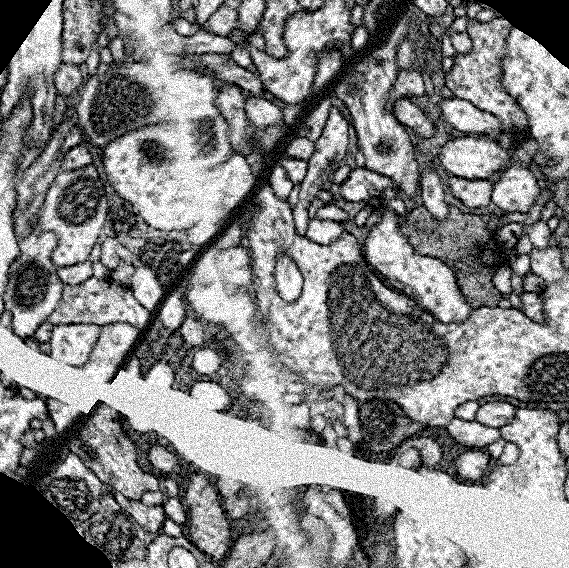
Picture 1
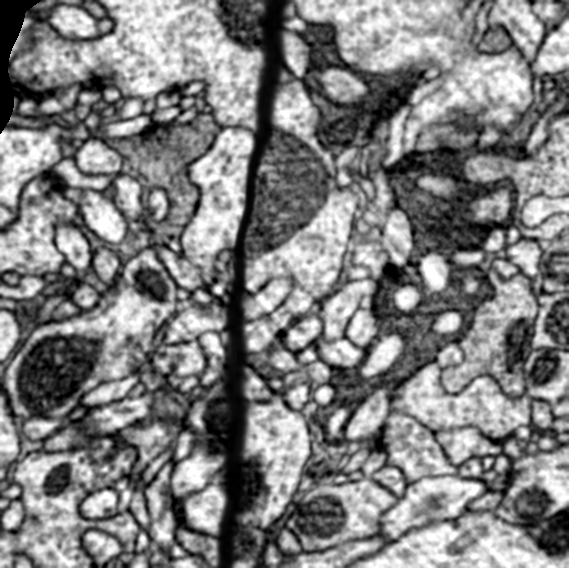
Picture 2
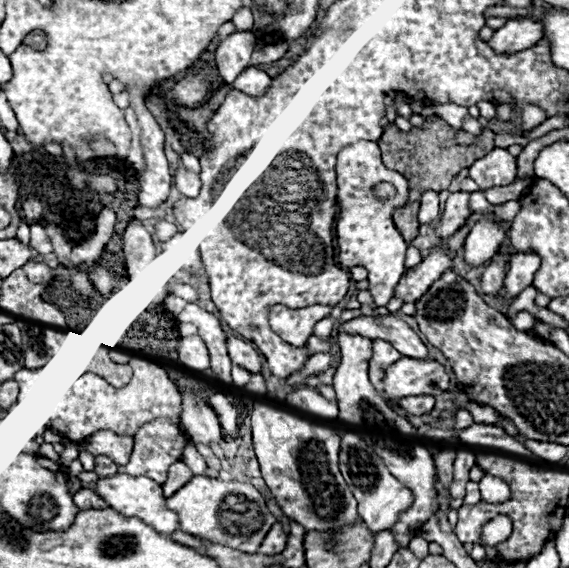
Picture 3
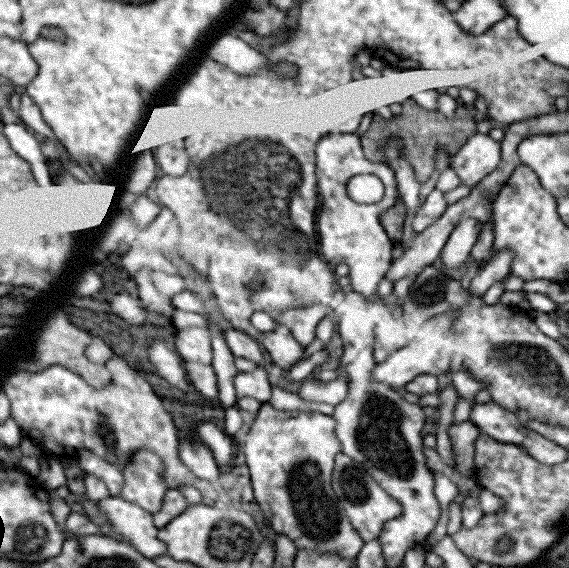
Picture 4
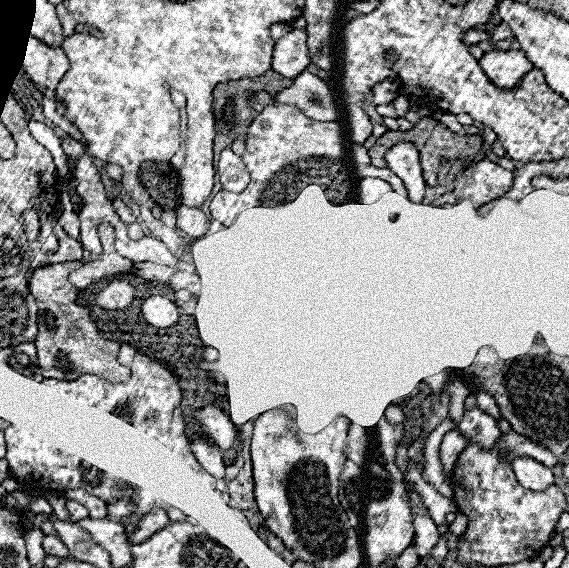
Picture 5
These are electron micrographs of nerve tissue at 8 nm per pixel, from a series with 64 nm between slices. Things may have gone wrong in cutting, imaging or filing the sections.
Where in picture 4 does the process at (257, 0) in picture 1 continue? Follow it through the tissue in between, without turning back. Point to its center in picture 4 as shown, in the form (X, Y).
(489, 503)

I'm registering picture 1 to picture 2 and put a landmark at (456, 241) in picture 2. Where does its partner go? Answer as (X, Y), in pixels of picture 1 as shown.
(200, 481)

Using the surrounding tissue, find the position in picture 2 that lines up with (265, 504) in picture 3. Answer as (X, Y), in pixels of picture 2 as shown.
(297, 506)

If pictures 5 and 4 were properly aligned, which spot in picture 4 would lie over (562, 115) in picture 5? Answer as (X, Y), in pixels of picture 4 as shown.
(539, 72)

